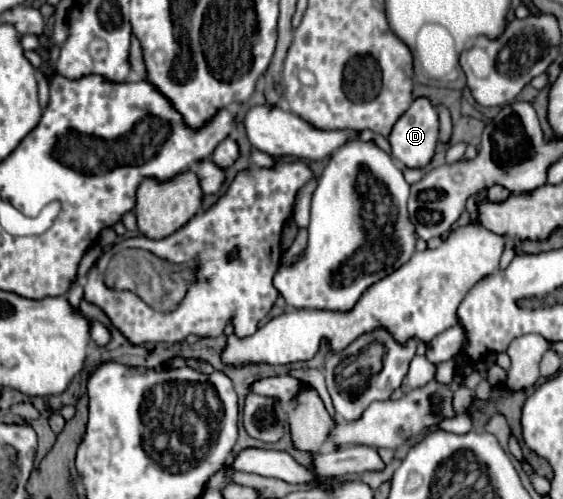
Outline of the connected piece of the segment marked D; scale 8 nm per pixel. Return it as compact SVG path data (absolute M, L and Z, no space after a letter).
M414 99L398 117L388 141L396 161L406 167L426 167L438 141L438 111L430 99Z

